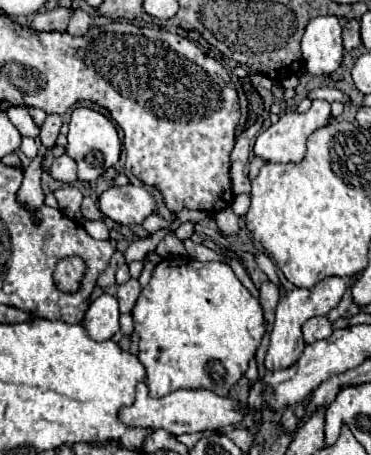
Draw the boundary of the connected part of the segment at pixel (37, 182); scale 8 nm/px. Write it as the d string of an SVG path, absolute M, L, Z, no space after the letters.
M35 156L31 160L31 164L25 168L25 178L23 178L23 184L21 184L21 190L17 194L19 202L29 206L31 210L35 210L37 206L43 204L43 190L41 190L41 164L43 164L43 158L41 156Z

